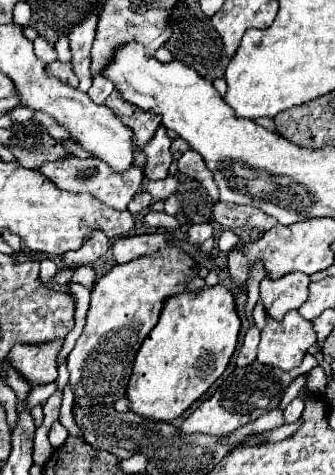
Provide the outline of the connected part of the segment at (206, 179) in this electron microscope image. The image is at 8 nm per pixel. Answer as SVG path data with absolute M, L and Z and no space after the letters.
M188 149L186 153L182 153L182 157L176 161L176 165L178 165L180 173L184 173L184 175L196 179L198 183L202 183L202 187L208 191L208 195L212 199L218 199L218 187L214 185L212 173L206 169L202 157L196 151Z

